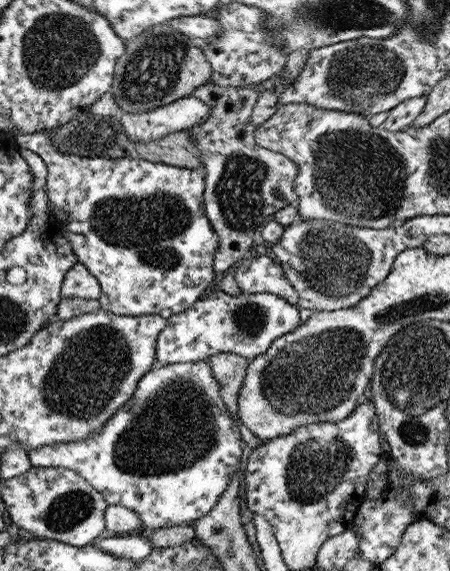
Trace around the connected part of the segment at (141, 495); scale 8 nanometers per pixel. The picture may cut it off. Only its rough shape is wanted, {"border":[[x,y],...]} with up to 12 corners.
{"border":[[207,359],[156,365],[99,432],[29,450],[139,530],[194,524],[243,452]]}

